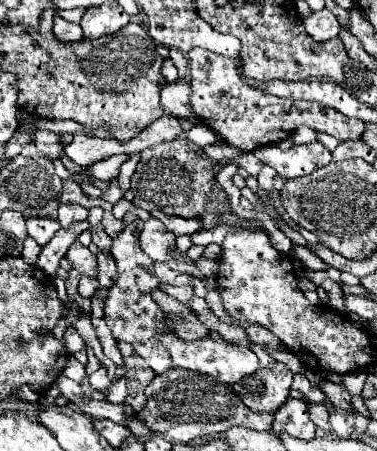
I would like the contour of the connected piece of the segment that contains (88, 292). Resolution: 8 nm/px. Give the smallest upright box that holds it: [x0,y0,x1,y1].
[79,276,99,298]

